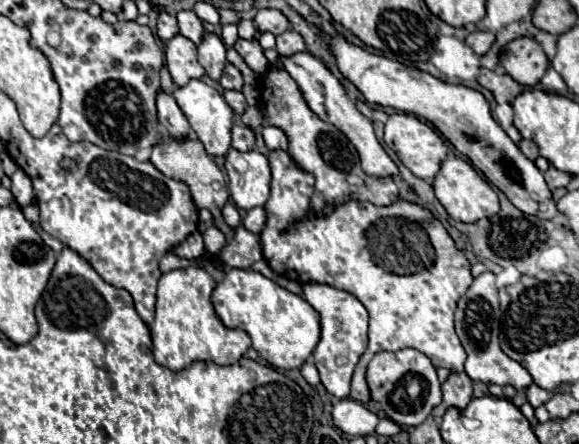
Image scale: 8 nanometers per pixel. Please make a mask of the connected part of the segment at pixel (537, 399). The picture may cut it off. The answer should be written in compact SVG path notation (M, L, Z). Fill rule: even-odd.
M531 383L531 385L525 389L525 393L527 393L527 401L529 401L533 407L539 407L539 405L543 405L543 401L549 399L549 391L539 389L539 385L535 385L535 383Z

